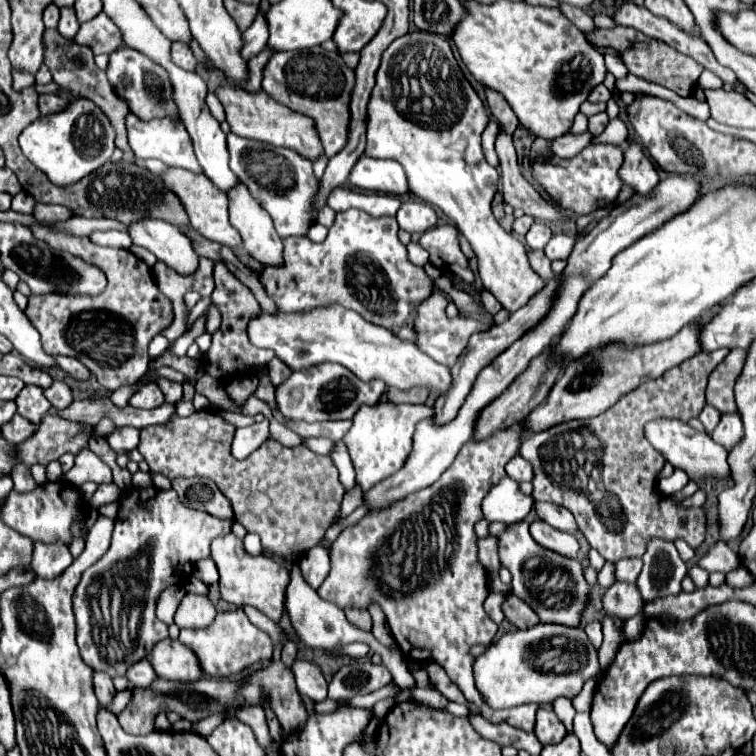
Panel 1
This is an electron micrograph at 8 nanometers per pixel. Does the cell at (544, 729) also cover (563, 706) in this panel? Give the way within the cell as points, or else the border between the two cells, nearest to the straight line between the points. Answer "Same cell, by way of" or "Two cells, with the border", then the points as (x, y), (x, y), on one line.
Two cells, with the border (550, 705), (552, 707), (552, 710), (555, 712), (555, 715), (557, 715), (557, 717), (561, 720), (561, 723), (565, 725), (569, 733)

